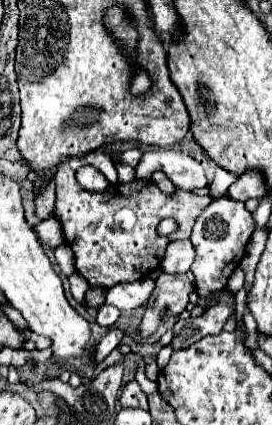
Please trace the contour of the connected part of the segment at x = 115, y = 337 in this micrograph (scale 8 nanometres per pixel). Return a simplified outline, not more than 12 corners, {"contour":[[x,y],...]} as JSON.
{"contour":[[117,327],[97,345],[95,359],[103,361],[125,337]]}

